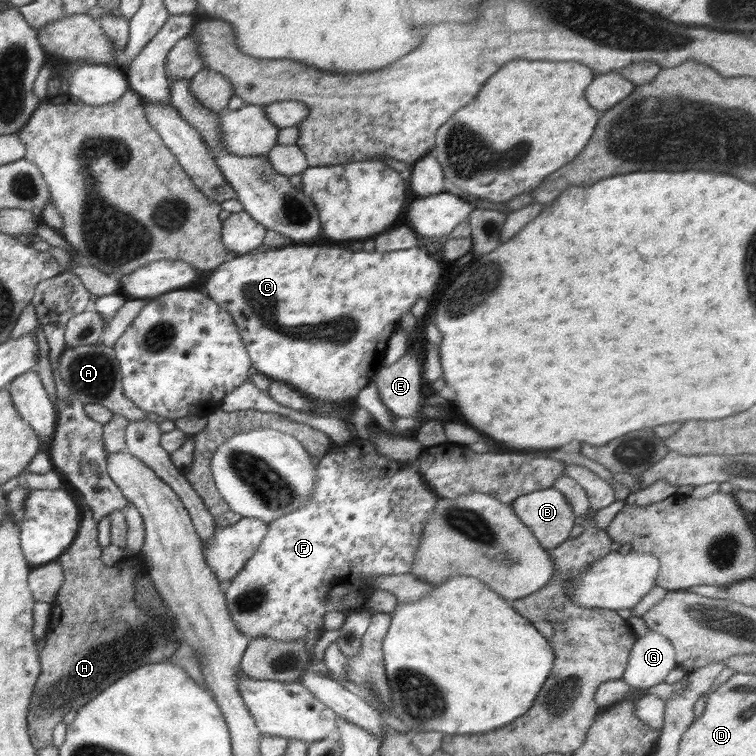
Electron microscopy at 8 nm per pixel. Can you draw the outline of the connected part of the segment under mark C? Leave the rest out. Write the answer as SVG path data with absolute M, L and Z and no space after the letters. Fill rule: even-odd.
M322 242L314 245L293 244L278 249L260 248L243 255L231 258L209 271L208 281L202 284L204 292L223 309L229 312L234 325L238 328L242 345L249 354L252 367L258 373L268 376L272 381L280 381L300 394L317 401L354 400L357 394L372 382L373 377L382 367L386 343L395 329L400 328L400 317L411 310L412 305L419 298L430 298L440 283L442 273L441 264L434 260L425 249L412 247L406 250L392 250L392 252L366 252L362 250L348 250L348 248L334 248Z

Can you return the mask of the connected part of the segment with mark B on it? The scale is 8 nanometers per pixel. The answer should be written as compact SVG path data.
M554 487L535 490L516 498L511 507L544 549L554 549L570 538L575 514L560 490Z

